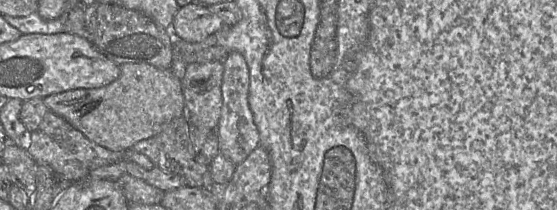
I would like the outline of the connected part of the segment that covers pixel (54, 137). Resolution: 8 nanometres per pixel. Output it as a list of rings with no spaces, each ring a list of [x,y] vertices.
[[[48,111],[38,129],[31,132],[28,154],[37,164],[45,164],[65,179],[77,182],[87,179],[92,170],[102,166],[112,165],[125,160],[124,152],[115,152],[101,147],[75,129],[64,118]]]

